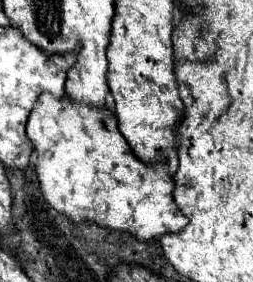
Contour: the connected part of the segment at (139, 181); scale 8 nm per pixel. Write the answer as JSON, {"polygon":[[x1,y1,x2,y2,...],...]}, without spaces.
{"polygon":[[41,94,27,122,27,136,35,146,35,172,39,176,41,192,47,204,73,220,73,224,95,222,111,230,131,232,139,240,151,240,167,232,179,232,187,224,187,218,179,212,173,200,175,182,169,174,169,164,163,160,145,164,139,160,119,132,117,118,111,110,87,106,71,100,69,96,55,98,53,94]]}

